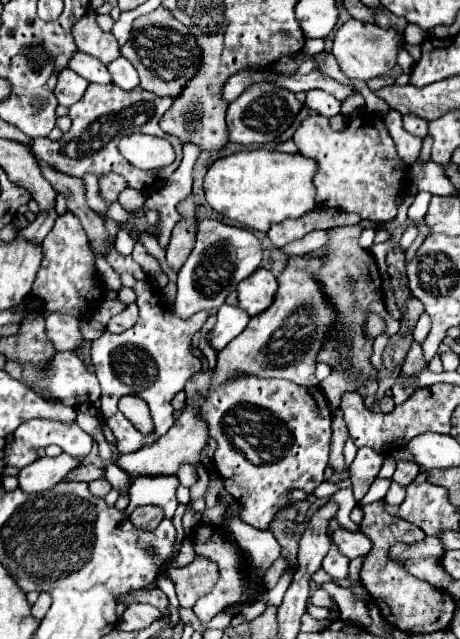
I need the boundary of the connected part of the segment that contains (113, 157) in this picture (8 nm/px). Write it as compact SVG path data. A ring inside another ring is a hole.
M89 84L89 88L85 90L83 98L71 106L69 116L71 116L71 130L65 132L61 136L61 140L53 142L49 138L35 138L33 140L33 154L35 158L51 164L55 170L81 178L87 172L93 172L95 176L103 176L107 172L117 172L121 176L125 176L125 180L129 182L131 188L137 190L149 190L155 182L159 180L167 180L179 166L181 158L183 158L183 148L181 142L175 136L165 134L159 128L159 120L165 114L165 110L169 110L173 104L171 98L161 98L155 96L147 90L143 90L141 86L133 88L133 90L121 90L115 84ZM133 132L143 132L143 134L151 134L151 136L161 136L167 138L171 142L171 146L177 152L177 158L171 166L159 168L159 170L139 170L133 164L129 164L117 150L117 144L123 136L133 134Z

